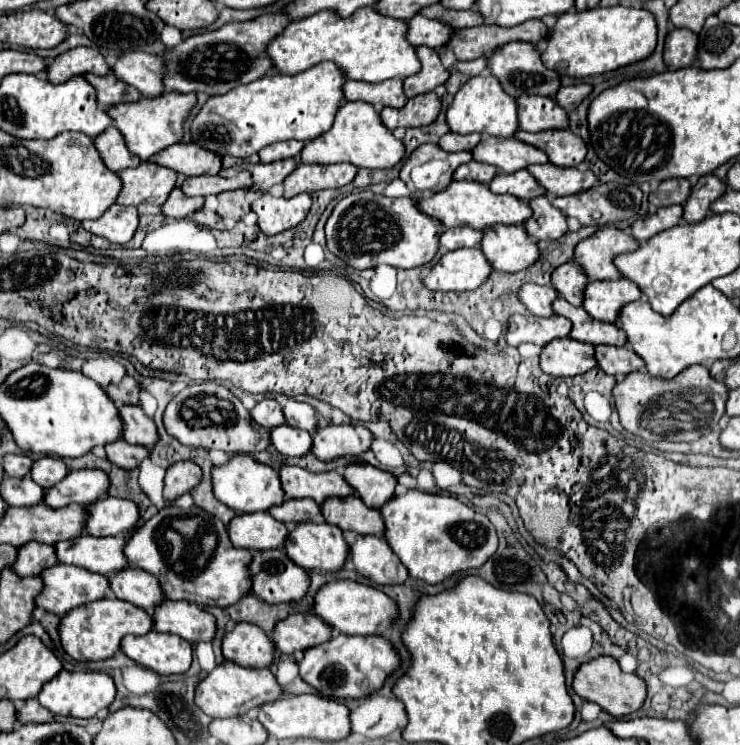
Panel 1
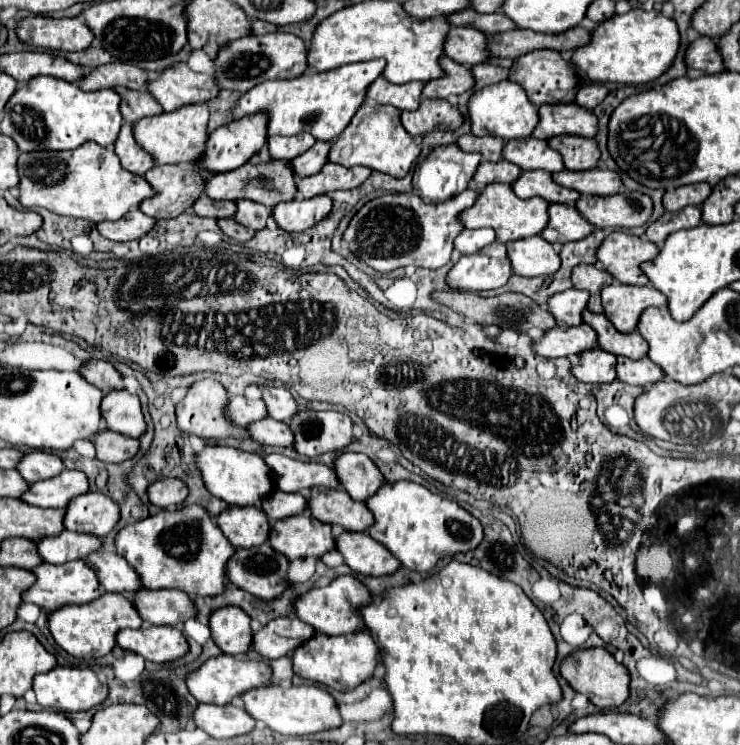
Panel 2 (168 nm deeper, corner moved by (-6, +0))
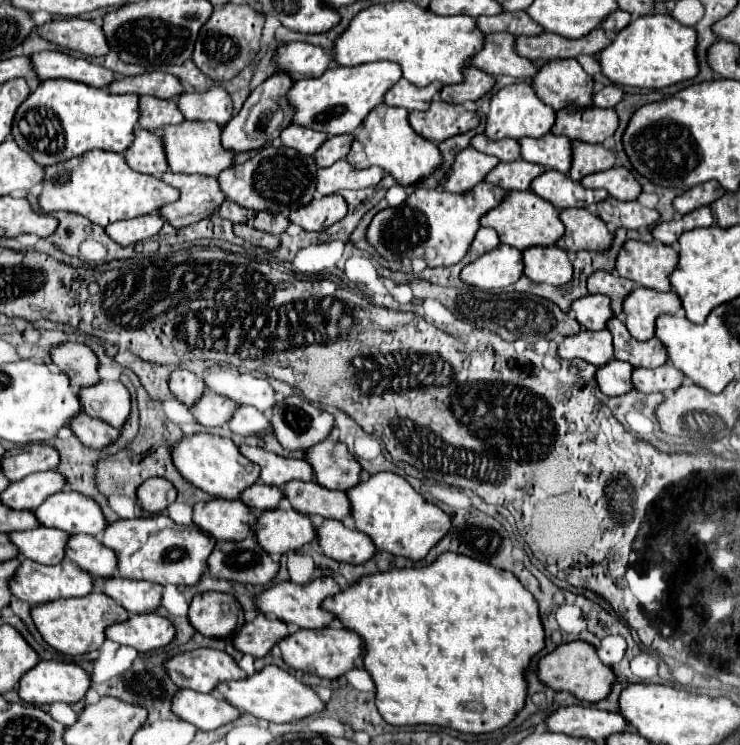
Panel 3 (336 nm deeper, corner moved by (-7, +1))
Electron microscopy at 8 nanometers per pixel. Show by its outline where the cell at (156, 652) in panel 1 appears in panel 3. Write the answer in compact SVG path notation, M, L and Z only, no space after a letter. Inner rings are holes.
M142 613L130 617L130 621L108 627L106 637L120 645L134 647L138 653L146 653L168 645L176 637L176 629L162 615Z

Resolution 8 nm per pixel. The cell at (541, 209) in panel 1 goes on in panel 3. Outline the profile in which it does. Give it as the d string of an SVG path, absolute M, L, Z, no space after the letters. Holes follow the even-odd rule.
M562 209L560 221L564 223L566 231L556 241L560 249L566 253L576 253L580 249L592 249L592 251L604 251L610 247L612 231L606 227L606 223L590 213L588 209Z

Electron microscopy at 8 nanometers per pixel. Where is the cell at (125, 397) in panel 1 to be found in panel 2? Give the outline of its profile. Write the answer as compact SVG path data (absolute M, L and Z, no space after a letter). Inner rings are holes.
M91 358L81 370L79 374L93 386L97 386L99 390L103 390L105 394L111 392L111 390L119 390L123 388L123 382L121 382L121 374L111 366L111 362L107 360L97 360L97 358Z

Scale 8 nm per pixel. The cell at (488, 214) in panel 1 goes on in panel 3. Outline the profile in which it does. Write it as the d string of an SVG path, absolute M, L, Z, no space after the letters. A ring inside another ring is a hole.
M510 191L506 195L506 201L502 201L502 205L498 205L498 209L490 209L490 213L486 213L486 217L482 217L480 225L494 227L502 243L512 245L520 251L530 245L554 245L564 233L564 225L558 217L558 211L554 209L554 205L550 205L550 201L538 197L532 191Z

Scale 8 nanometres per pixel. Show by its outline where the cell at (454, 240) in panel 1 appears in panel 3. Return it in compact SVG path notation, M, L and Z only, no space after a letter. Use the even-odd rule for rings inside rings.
M480 227L480 231L476 233L470 249L476 251L478 255L482 255L482 253L494 249L498 243L500 243L500 241L498 241L498 235L496 235L496 231L494 231L492 227Z

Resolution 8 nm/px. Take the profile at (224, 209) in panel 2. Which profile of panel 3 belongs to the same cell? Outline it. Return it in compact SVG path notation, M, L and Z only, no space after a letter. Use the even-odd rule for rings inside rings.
M224 201L220 207L218 207L218 213L220 217L232 221L232 223L246 223L254 217L254 211L252 209L246 209L246 207L240 207L240 205L234 205L232 201Z

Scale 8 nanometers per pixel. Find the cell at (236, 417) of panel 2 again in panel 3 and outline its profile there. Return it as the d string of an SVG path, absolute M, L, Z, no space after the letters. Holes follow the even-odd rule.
M208 391L192 407L192 413L202 425L216 427L216 425L226 425L230 421L230 413L234 413L234 409L238 409L236 401L230 401L228 397L218 397L218 393Z

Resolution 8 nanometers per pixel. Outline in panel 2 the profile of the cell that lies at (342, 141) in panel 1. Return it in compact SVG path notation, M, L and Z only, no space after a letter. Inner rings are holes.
M365 102L361 106L361 110L357 110L357 114L353 116L351 126L347 126L341 132L341 136L337 136L337 140L333 142L333 150L329 152L329 160L335 164L341 164L345 168L367 166L371 170L389 174L393 178L403 178L417 162L417 158L421 154L421 146L401 126L399 116L401 116L401 112L393 106Z

